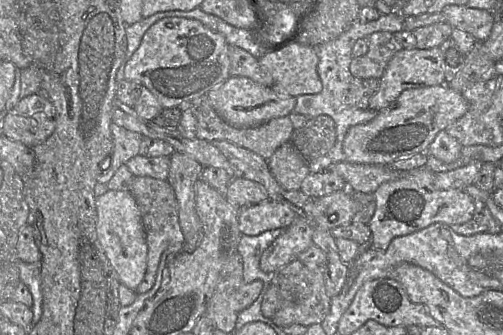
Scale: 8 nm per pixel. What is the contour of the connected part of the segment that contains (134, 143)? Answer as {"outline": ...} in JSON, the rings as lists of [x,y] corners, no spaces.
{"outline":[[[111,123],[110,130],[114,148],[107,165],[103,165],[103,171],[97,179],[97,182],[102,184],[108,183],[120,166],[126,165],[131,158],[139,154],[143,139],[141,134],[113,123]]]}

